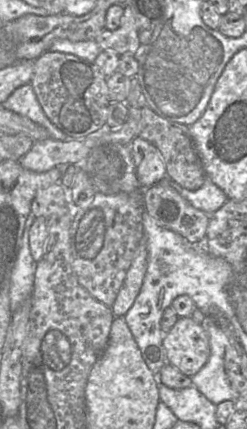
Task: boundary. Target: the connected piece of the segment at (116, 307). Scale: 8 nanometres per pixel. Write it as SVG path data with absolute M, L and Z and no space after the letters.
M144 237L138 245L132 264L127 271L124 283L111 307L115 317L124 317L132 307L143 284L147 265L148 250Z

